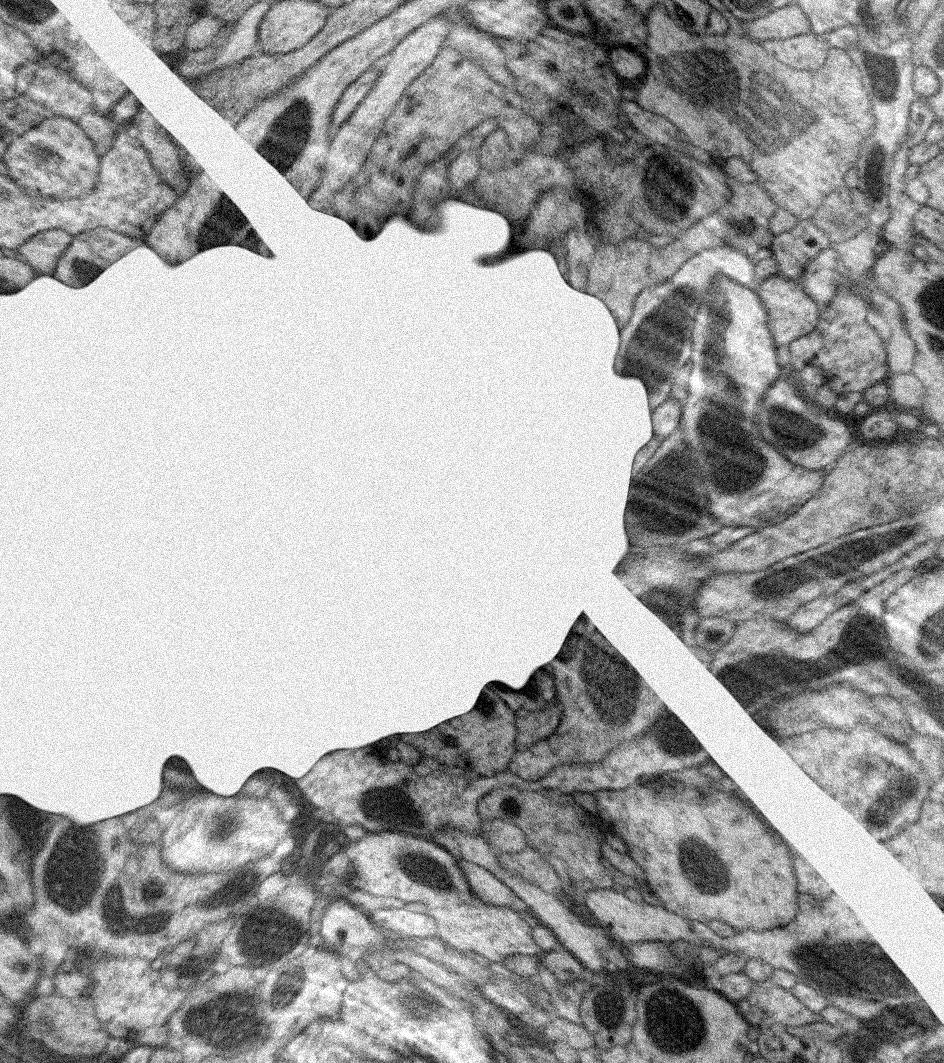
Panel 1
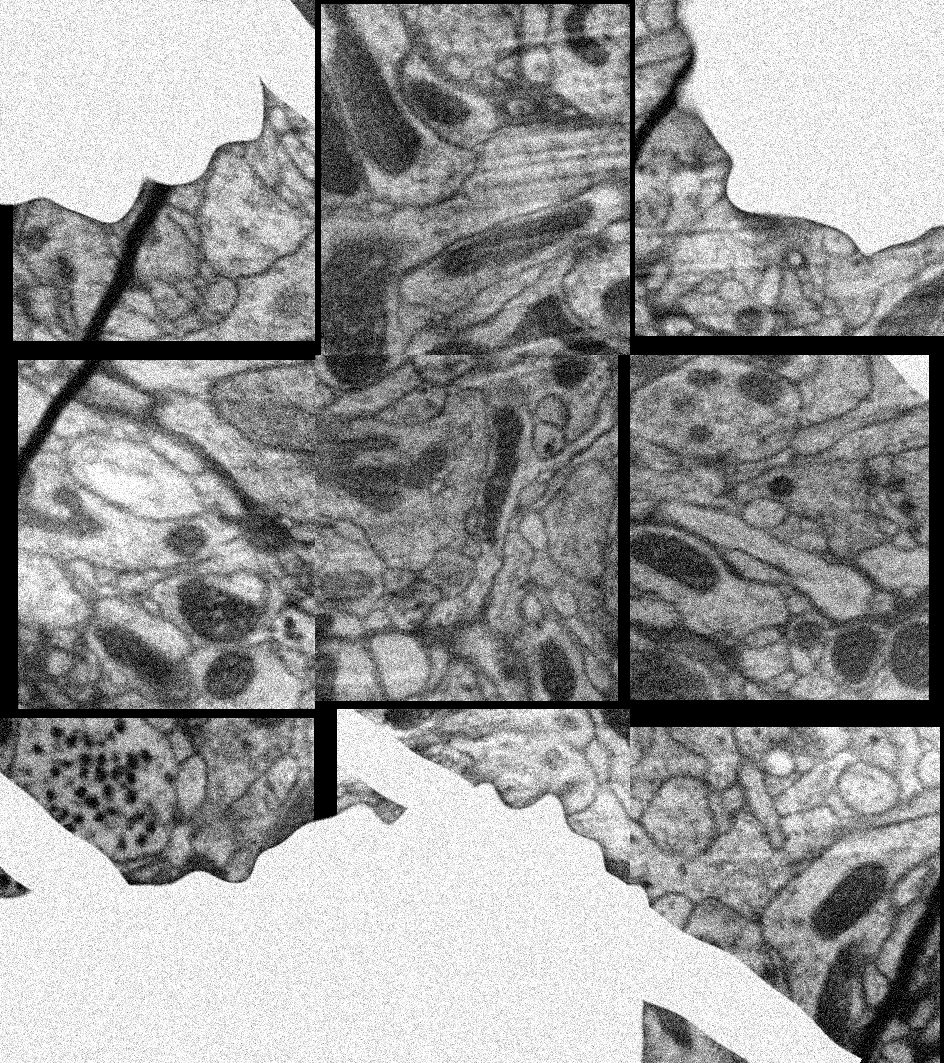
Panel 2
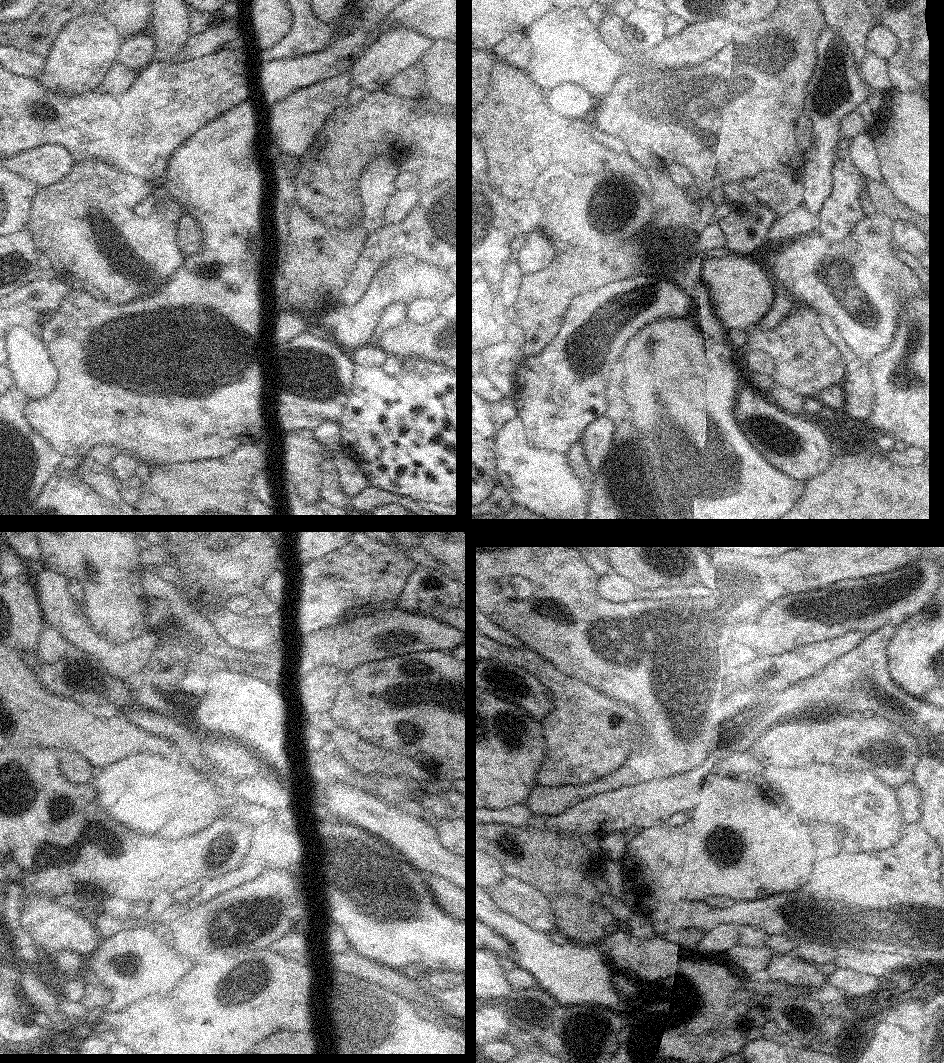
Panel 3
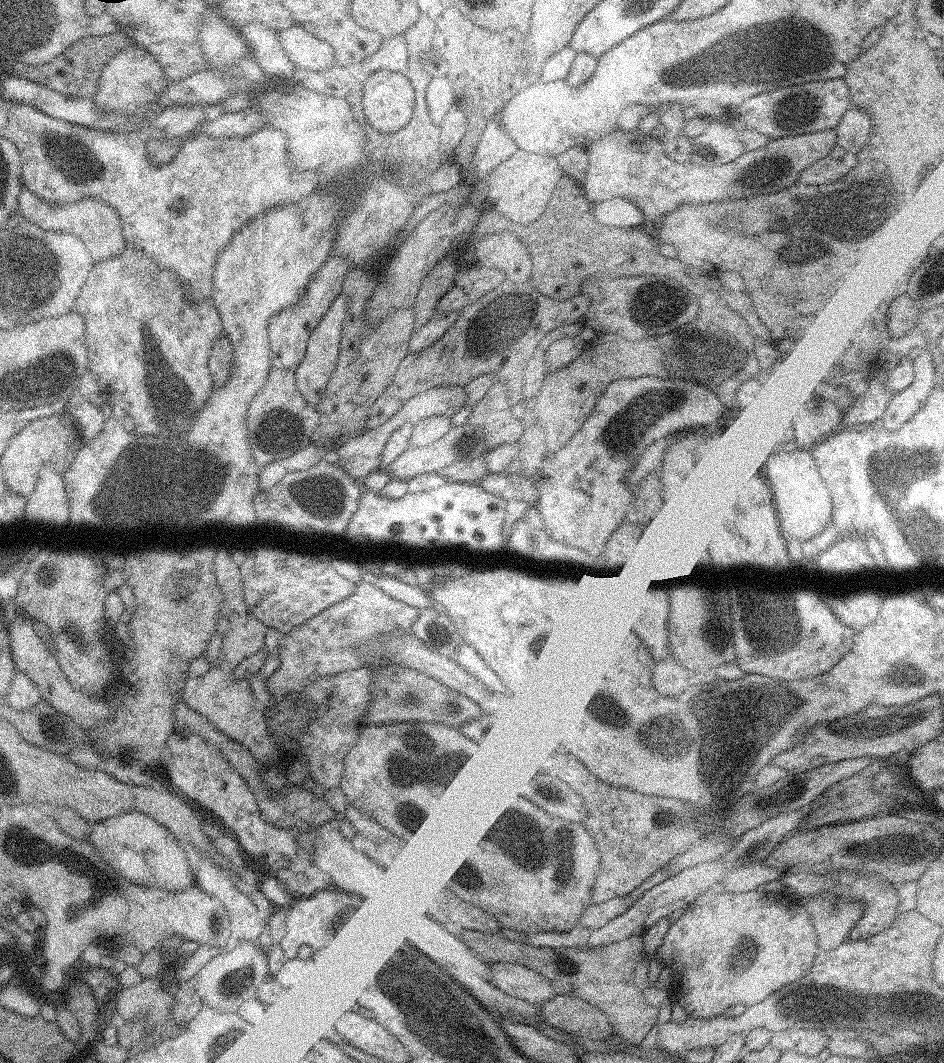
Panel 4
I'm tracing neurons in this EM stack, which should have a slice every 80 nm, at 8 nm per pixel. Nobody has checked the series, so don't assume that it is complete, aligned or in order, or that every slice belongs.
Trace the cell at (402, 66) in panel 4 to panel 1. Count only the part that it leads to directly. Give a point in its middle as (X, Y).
(242, 44)

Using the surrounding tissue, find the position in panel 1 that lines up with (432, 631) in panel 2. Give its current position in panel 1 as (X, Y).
(817, 276)

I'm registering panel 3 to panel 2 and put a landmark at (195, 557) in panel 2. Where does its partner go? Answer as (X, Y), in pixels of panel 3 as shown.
(220, 867)

